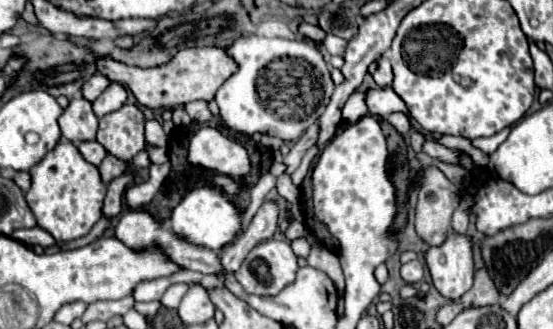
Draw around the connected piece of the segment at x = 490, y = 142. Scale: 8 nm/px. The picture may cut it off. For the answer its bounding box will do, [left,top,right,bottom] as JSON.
[471,127,510,155]

